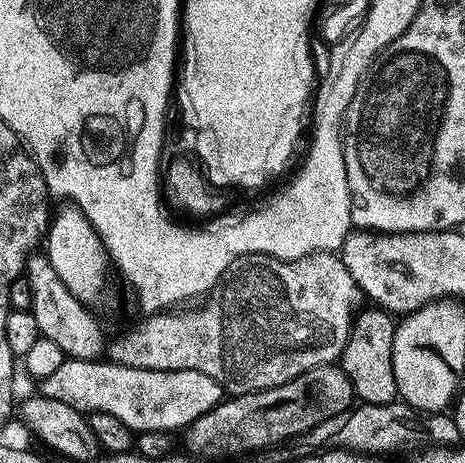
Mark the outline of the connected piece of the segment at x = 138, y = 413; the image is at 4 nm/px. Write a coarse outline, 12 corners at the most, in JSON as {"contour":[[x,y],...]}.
{"contour":[[67,358],[40,395],[132,433],[183,430],[225,398],[197,370]]}

